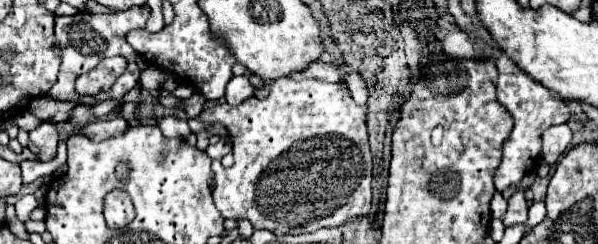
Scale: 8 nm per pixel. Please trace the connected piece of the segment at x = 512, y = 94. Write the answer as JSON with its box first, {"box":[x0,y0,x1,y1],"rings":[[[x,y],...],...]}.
{"box":[494,73,572,191],"rings":[[[524,73],[500,75],[496,89],[498,89],[498,101],[514,117],[514,129],[510,131],[510,135],[504,141],[504,147],[502,147],[502,163],[494,173],[496,189],[504,191],[506,187],[520,183],[526,173],[536,169],[536,165],[540,161],[540,151],[542,151],[542,131],[552,127],[552,125],[568,123],[570,117],[572,117],[572,111],[568,107],[568,101],[554,95],[552,91],[548,91],[540,83],[532,81]]]}

